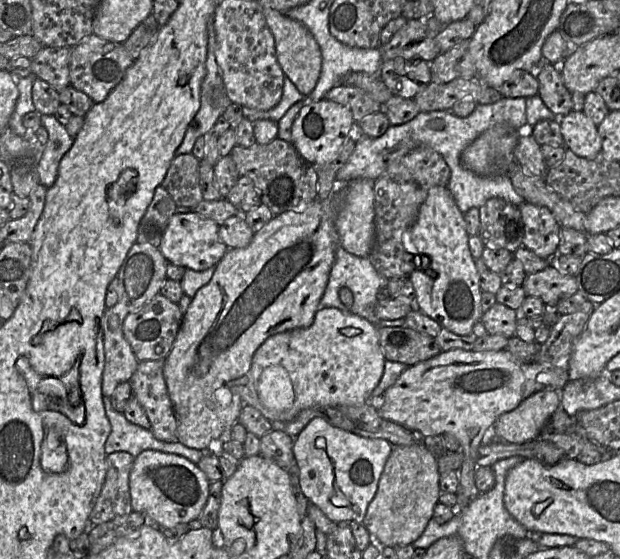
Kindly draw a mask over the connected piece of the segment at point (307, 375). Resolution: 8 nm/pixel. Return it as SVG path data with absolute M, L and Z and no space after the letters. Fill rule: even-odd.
M337 308L316 312L310 327L297 328L269 337L255 352L247 383L241 390L243 405L257 409L274 425L293 420L302 410L314 406L362 406L367 403L379 383L385 365L379 342L379 329L368 320Z

